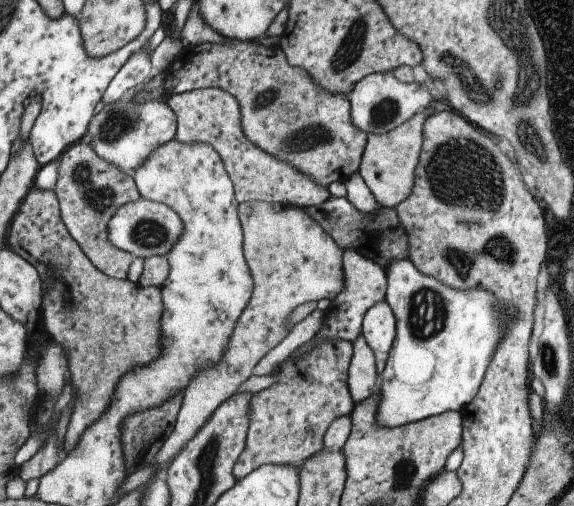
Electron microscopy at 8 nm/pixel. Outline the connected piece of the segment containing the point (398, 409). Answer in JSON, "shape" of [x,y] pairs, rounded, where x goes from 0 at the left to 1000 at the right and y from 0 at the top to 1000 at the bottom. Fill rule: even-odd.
{"shape":[[[683,512],[674,522],[671,534],[674,545],[674,575],[671,595],[683,607],[690,630],[690,660],[686,676],[679,686],[676,708],[669,727],[664,727],[662,749],[659,751],[657,769],[660,771],[660,792],[653,810],[653,836],[660,844],[685,848],[686,844],[700,844],[706,838],[723,836],[751,822],[763,822],[777,812],[803,812],[833,775],[836,757],[840,755],[843,737],[847,735],[850,717],[857,708],[859,696],[864,692],[873,664],[880,658],[880,636],[897,623],[897,609],[887,603],[875,603],[873,595],[850,575],[840,571],[815,571],[800,575],[784,569],[780,563],[760,553],[758,549],[735,542],[711,512]]]}

